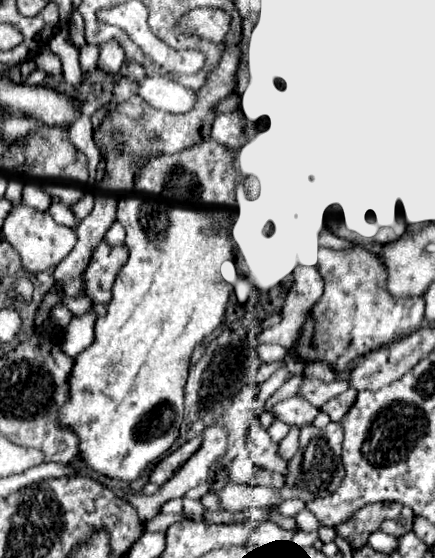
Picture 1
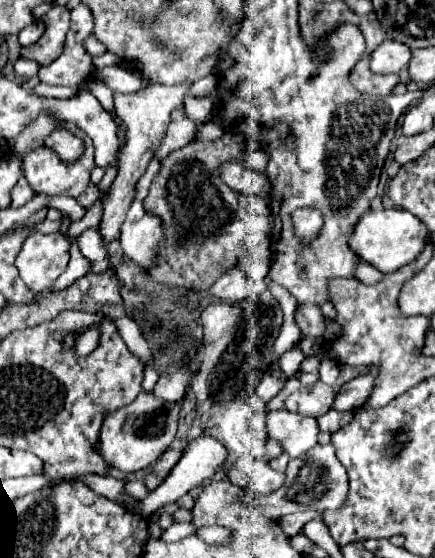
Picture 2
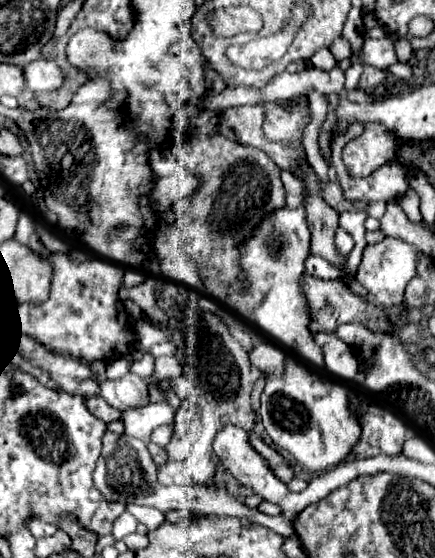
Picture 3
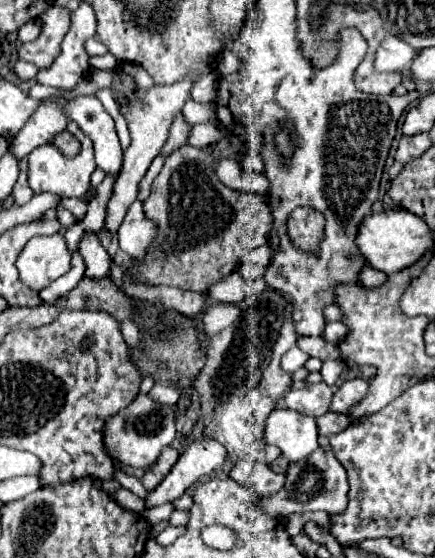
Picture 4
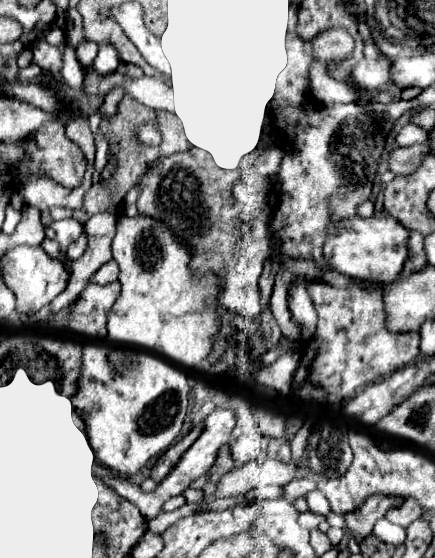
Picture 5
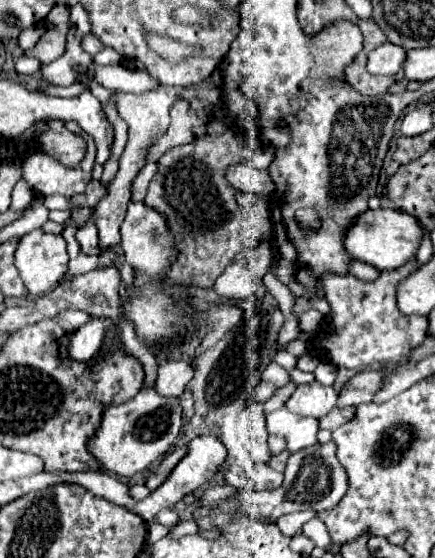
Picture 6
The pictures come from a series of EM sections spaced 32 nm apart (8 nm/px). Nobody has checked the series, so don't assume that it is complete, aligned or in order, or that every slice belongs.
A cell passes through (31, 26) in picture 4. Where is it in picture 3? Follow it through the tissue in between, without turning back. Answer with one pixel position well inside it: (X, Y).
(402, 47)

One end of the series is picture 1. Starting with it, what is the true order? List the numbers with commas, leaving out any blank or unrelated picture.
1, 5, 3, 6, 2, 4

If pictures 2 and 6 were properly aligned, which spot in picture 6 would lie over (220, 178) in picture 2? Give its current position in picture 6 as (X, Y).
(220, 178)

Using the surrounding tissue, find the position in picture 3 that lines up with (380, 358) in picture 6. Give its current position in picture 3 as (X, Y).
(61, 349)

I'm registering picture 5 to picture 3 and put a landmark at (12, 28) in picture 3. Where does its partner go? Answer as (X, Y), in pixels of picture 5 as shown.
(410, 21)

